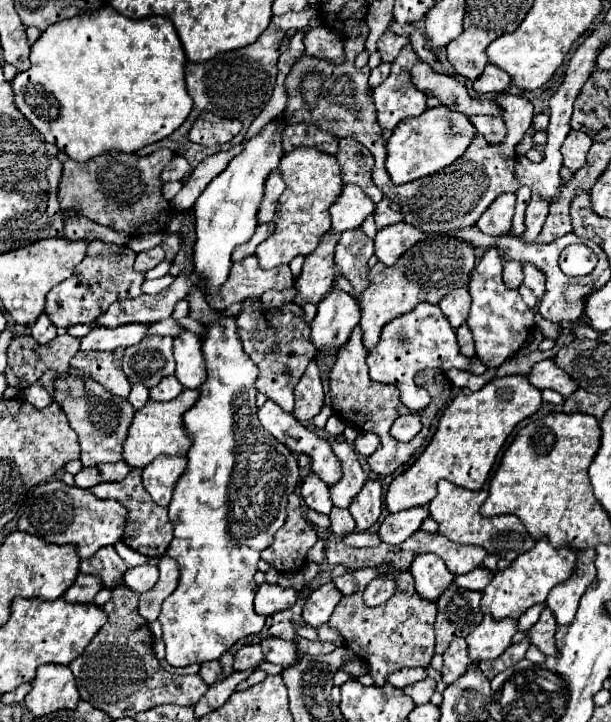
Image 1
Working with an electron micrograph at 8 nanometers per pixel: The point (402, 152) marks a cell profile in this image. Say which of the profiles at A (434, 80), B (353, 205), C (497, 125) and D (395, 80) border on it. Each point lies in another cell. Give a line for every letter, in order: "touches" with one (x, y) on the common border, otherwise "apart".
A: touches (456, 110)
B: apart
C: touches (473, 125)
D: touches (409, 117)

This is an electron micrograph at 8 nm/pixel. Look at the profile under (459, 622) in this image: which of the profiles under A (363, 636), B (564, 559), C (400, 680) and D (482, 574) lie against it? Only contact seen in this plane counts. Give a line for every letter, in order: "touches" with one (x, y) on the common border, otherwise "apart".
A: touches (434, 628)
B: touches (480, 603)
C: apart
D: touches (466, 589)

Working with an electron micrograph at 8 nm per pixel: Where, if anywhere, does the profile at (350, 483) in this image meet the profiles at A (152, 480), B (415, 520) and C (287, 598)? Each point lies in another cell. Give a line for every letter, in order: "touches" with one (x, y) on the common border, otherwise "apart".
A: apart
B: apart
C: apart

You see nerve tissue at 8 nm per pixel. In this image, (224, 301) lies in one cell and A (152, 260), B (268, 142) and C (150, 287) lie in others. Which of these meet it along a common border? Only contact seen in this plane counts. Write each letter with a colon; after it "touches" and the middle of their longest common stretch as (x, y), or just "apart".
A: apart
B: touches (222, 284)
C: apart

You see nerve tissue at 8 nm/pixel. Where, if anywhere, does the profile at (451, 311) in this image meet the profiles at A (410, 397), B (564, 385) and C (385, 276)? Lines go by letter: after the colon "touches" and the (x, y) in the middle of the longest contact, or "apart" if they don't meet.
A: touches (445, 317)
B: apart
C: touches (451, 291)

